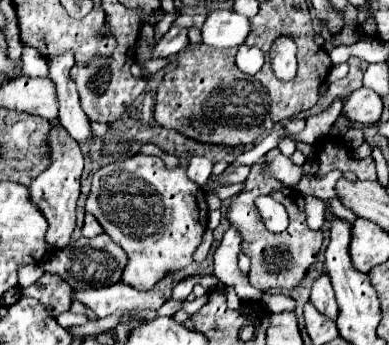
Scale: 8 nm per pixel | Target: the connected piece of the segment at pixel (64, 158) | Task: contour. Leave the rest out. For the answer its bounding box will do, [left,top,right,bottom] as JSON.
[29,122,83,248]

